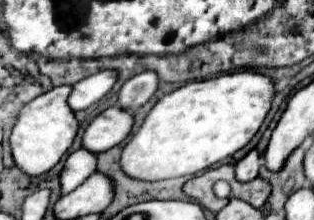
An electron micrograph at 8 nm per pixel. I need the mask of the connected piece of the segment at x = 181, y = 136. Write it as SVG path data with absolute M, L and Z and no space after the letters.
M237 71L185 83L169 95L163 95L149 111L121 153L121 167L127 175L143 181L201 173L231 157L253 139L271 109L275 93L277 83L257 71Z

